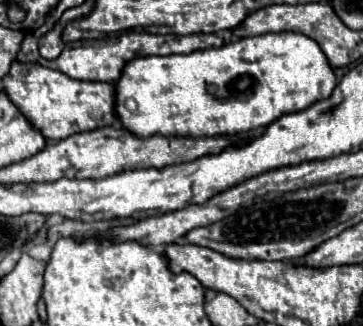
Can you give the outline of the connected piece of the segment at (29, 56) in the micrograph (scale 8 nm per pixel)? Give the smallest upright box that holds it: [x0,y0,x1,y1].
[18,31,224,83]

